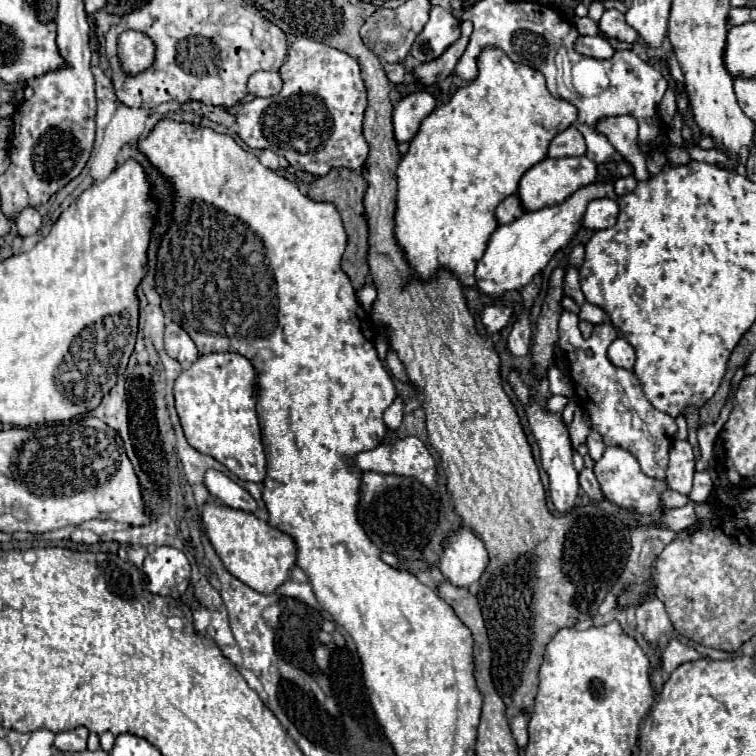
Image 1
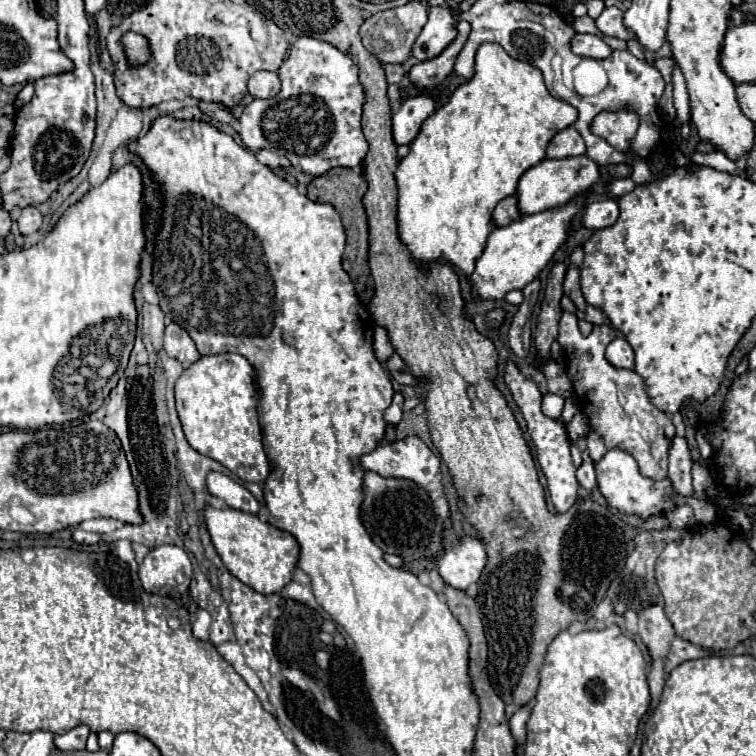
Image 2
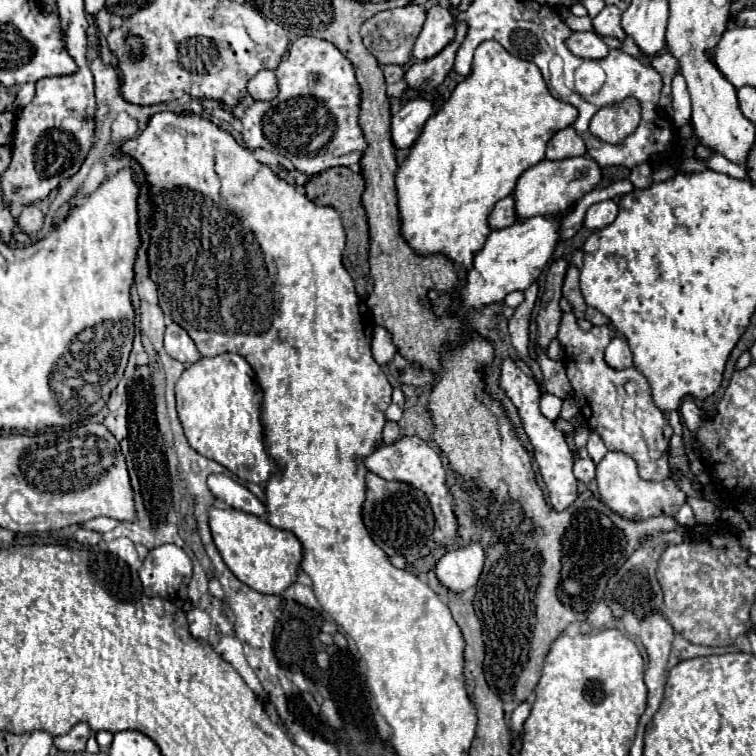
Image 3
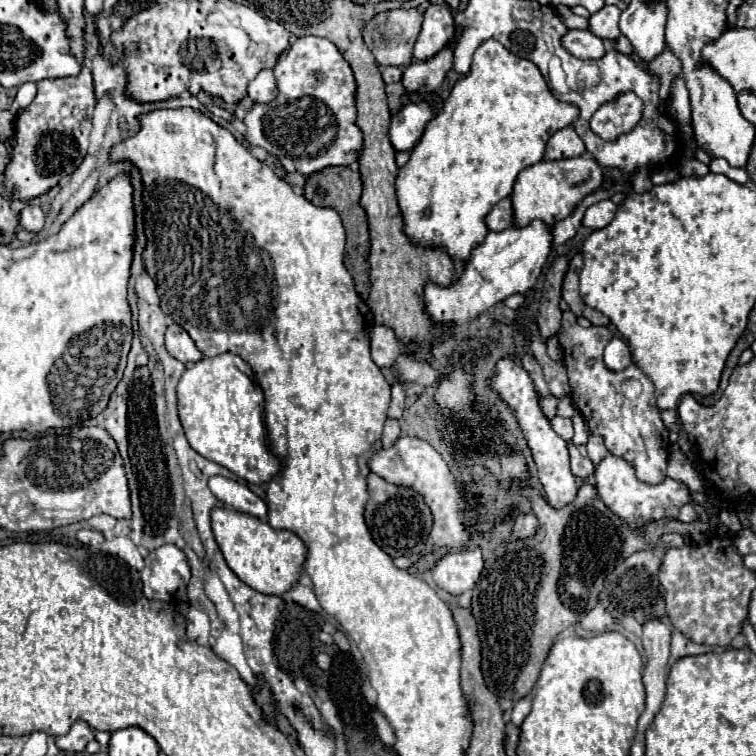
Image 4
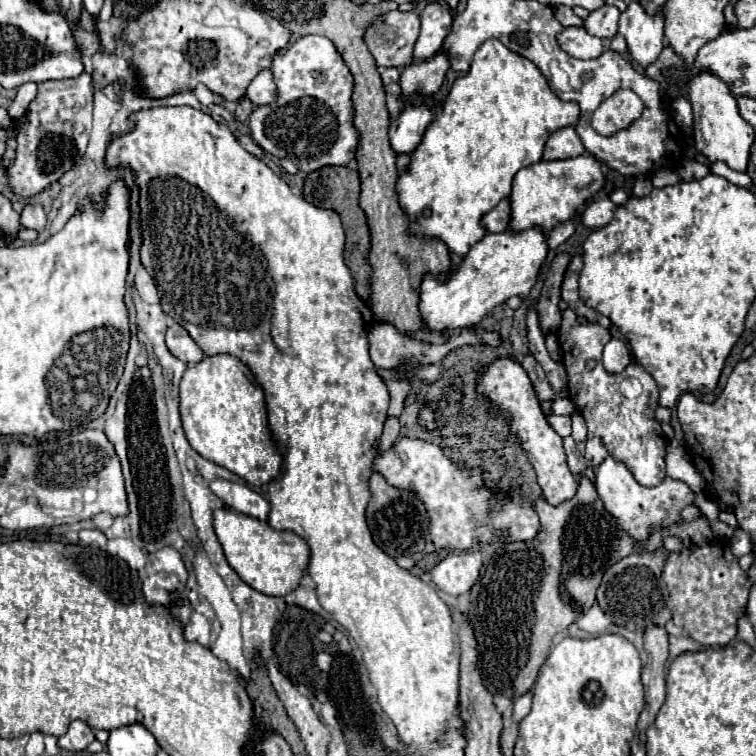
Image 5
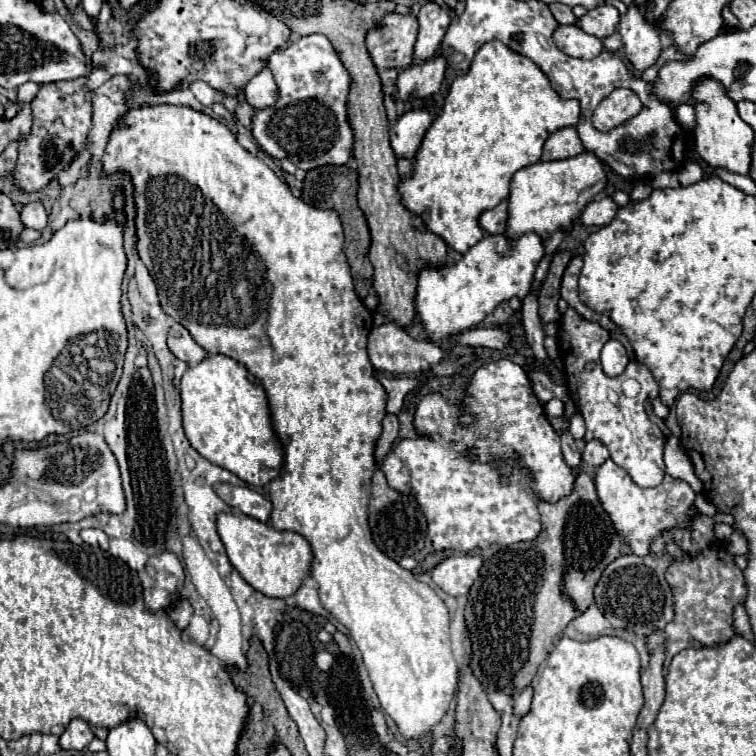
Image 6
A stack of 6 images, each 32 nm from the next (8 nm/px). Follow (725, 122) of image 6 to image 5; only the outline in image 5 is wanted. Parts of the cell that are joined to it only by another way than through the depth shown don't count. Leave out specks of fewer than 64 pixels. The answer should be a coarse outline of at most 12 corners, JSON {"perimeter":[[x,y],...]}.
{"perimeter":[[692,76],[696,150],[746,172],[754,128],[728,86]]}

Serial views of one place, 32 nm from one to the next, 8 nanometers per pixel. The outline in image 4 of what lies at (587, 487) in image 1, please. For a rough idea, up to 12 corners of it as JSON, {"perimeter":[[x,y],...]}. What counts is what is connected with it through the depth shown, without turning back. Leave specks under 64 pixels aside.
{"perimeter":[[568,440],[572,474],[590,476],[592,462],[578,452],[576,444]]}

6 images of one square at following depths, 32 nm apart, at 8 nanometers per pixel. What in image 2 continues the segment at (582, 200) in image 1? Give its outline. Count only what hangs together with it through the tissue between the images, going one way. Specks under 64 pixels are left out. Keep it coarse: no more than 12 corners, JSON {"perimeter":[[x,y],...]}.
{"perimeter":[[584,194],[494,228],[474,300],[522,290],[568,238]]}

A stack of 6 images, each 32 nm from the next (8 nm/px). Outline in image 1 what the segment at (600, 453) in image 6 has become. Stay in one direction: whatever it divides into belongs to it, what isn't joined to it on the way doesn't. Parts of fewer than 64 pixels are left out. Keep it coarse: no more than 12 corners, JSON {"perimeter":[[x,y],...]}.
{"perimeter":[[590,430],[586,444],[590,458],[600,460],[606,446],[596,430]]}

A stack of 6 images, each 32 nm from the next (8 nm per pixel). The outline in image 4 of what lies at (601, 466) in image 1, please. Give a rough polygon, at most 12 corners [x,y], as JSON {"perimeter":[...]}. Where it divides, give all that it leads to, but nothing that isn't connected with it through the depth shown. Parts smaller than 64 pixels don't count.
{"perimeter":[[608,454],[594,470],[598,496],[632,530],[676,518],[692,494],[666,478],[636,480]]}

